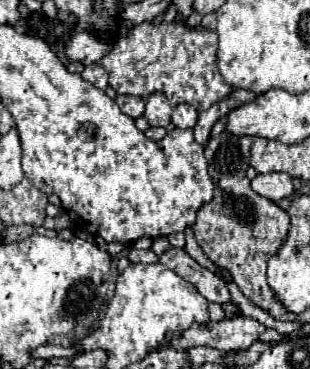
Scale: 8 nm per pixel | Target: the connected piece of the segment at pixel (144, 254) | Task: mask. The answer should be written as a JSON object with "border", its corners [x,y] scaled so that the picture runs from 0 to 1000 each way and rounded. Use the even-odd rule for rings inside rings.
{"border":[[[423,675],[416,686],[416,702],[429,713],[506,713],[513,696],[481,675],[481,680],[455,680],[455,675]]]}

